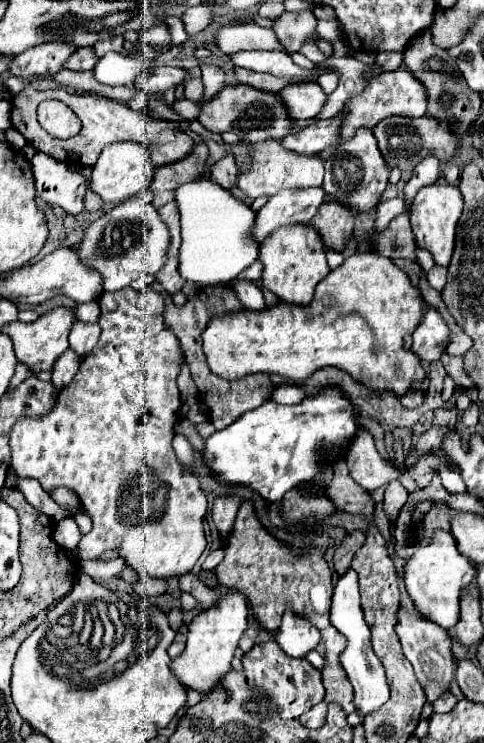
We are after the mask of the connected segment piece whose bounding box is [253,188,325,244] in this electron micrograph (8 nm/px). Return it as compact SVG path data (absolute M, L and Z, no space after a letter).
M303 188L303 190L285 190L273 194L265 206L257 212L255 220L255 232L253 238L257 238L261 244L269 234L273 234L277 228L289 226L289 224L307 224L317 208L323 202L325 192L321 188Z

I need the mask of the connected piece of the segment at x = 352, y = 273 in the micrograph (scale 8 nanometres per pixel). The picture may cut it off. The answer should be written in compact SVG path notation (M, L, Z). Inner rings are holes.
M363 252L349 256L337 270L331 270L315 290L315 298L307 306L293 306L279 302L275 308L261 312L243 310L217 316L209 322L203 332L203 352L211 372L225 380L239 380L247 374L279 374L285 380L297 384L305 382L313 372L325 366L335 366L351 374L353 380L361 382L373 392L393 392L401 398L413 382L425 378L421 360L411 348L405 348L405 334L413 334L423 318L423 296L411 284L409 276L393 264L393 260L375 252Z

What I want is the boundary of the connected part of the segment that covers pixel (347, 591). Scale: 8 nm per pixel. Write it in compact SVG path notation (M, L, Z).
M349 570L347 574L343 574L337 584L335 584L335 592L333 592L333 604L331 604L331 624L347 638L347 648L341 652L339 660L341 666L349 678L349 682L355 688L355 706L357 712L361 716L377 710L379 706L385 704L385 700L389 700L389 686L385 680L385 670L379 662L379 658L375 656L373 648L371 648L371 640L369 640L369 628L363 620L363 610L359 604L359 586L357 586L357 572Z

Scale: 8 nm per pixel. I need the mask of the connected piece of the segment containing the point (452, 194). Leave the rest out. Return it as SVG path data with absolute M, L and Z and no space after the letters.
M451 184L423 186L417 192L413 204L409 206L409 220L411 220L411 230L415 234L415 242L419 248L429 250L435 264L439 266L447 266L451 260L453 246L455 246L455 228L457 228L461 210L463 210L463 196L459 188Z

